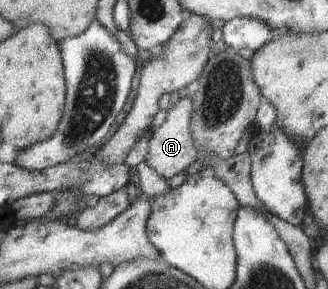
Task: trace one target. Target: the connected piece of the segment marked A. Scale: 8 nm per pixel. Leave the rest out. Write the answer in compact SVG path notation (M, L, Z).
M182 95L180 102L168 110L169 114L166 121L156 129L149 141L145 162L162 179L166 180L177 174L184 173L199 161L200 153L197 151L190 128L194 110L192 100Z

